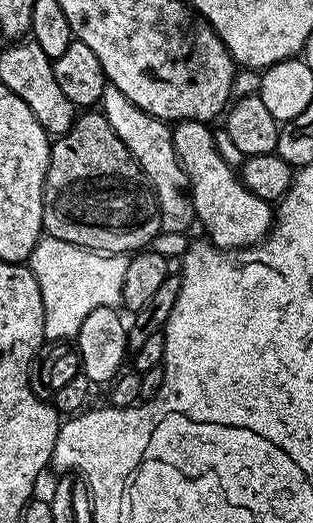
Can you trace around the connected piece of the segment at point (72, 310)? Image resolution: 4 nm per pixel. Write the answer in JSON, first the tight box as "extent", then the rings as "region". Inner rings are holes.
{"extent":[28,234,128,342],"region":[[[44,234],[32,250],[28,267],[40,286],[47,341],[66,342],[77,337],[84,318],[92,314],[92,310],[118,308],[122,303],[124,270],[128,270],[128,259],[125,255],[93,252]]]}

